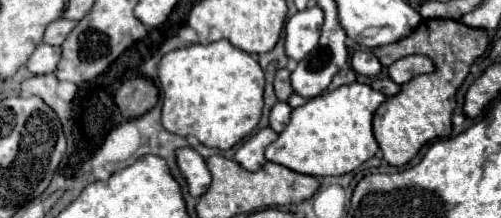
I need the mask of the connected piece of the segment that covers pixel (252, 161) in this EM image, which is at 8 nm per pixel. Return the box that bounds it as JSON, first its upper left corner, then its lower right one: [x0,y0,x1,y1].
[234,127,278,171]

